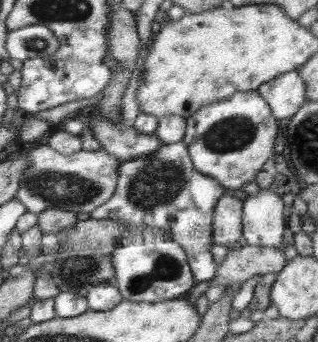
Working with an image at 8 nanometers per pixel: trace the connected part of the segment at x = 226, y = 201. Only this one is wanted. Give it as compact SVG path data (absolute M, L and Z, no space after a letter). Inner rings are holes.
M223 195L217 202L217 244L236 248L242 235L243 200L235 196Z

